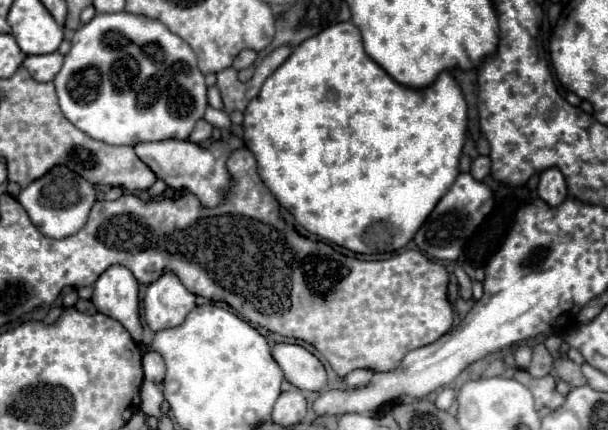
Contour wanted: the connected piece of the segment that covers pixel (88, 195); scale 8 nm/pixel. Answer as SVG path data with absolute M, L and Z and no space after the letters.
M57 166L49 170L43 178L31 182L25 190L21 190L17 200L27 210L31 222L35 222L35 226L45 236L65 238L83 228L83 224L87 222L89 210L97 198L95 198L95 188L85 178L77 176L65 166Z

